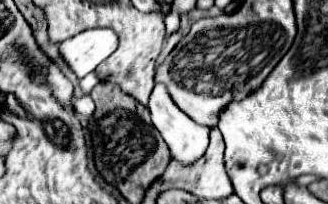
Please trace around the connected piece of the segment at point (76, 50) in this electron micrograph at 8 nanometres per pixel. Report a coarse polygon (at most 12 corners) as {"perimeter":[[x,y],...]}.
{"perimeter":[[89,29],[59,43],[77,77],[89,75],[115,49],[107,29]]}

